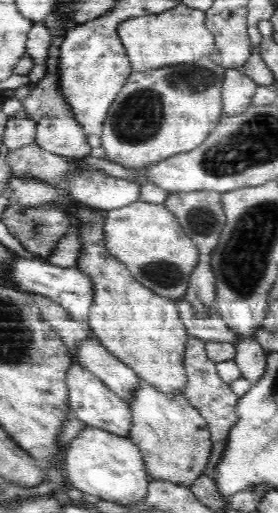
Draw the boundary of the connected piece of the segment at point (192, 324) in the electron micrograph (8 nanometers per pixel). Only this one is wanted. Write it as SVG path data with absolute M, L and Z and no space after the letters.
M184 299L174 302L181 321L186 327L188 335L199 338L205 342L237 344L240 336L229 329L222 317L213 310L209 316L200 316L194 307Z

